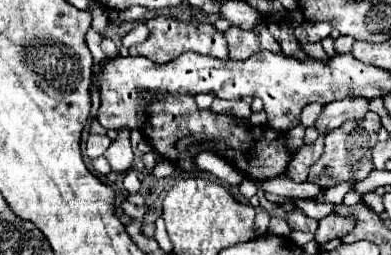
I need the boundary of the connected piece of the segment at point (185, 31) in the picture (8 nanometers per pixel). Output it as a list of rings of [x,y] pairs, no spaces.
[[[155,16],[151,20],[145,22],[149,28],[149,36],[143,44],[139,46],[131,46],[129,48],[129,56],[145,56],[149,60],[153,60],[156,64],[164,64],[173,60],[175,56],[193,50],[197,54],[213,56],[213,58],[221,58],[221,60],[229,60],[229,50],[227,50],[227,40],[223,36],[223,32],[215,30],[213,24],[209,22],[199,22],[199,24],[191,24],[191,22],[179,22],[175,18],[165,18],[165,16]]]

